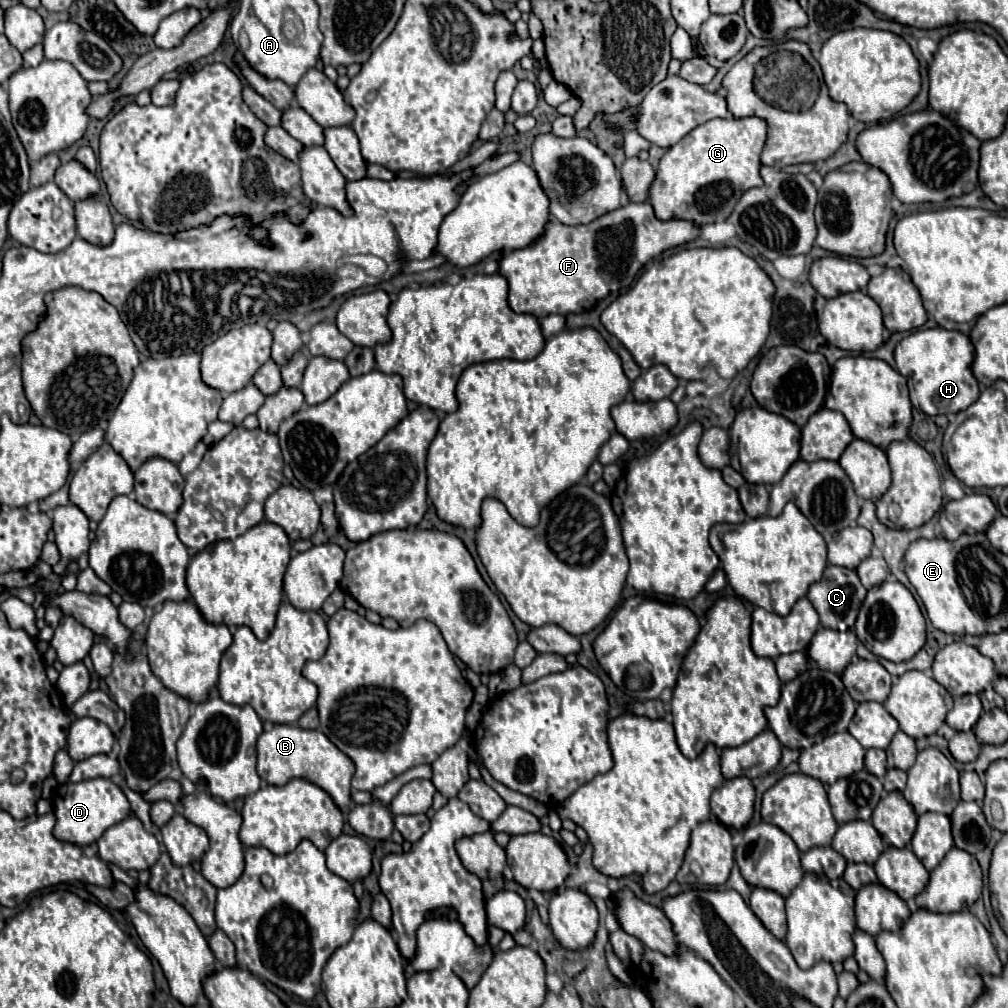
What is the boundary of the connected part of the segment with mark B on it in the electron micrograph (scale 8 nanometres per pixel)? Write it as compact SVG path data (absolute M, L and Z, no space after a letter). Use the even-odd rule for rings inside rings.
M274 724L272 730L264 730L258 738L258 776L272 786L284 786L292 778L304 778L324 788L338 808L346 812L352 806L350 780L354 774L354 762L342 754L320 730L304 730L296 724Z

